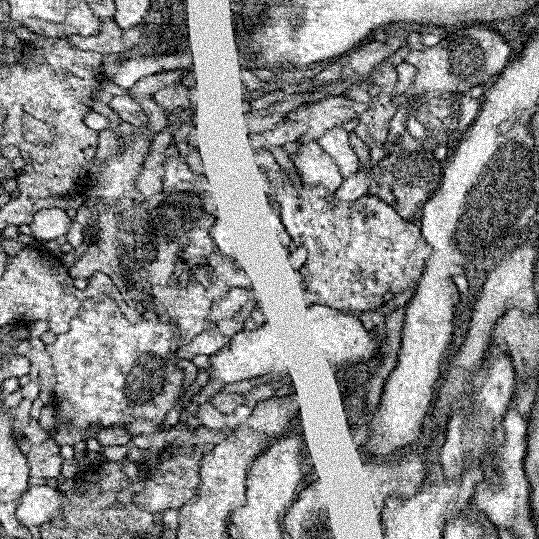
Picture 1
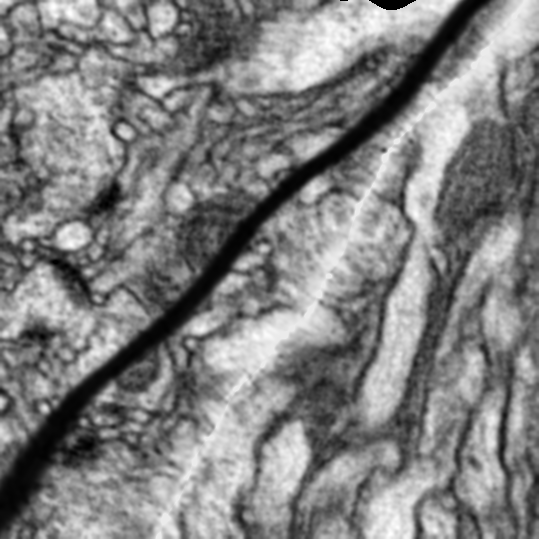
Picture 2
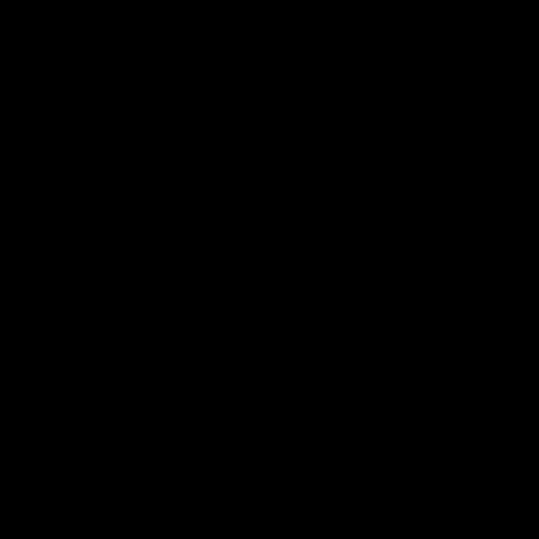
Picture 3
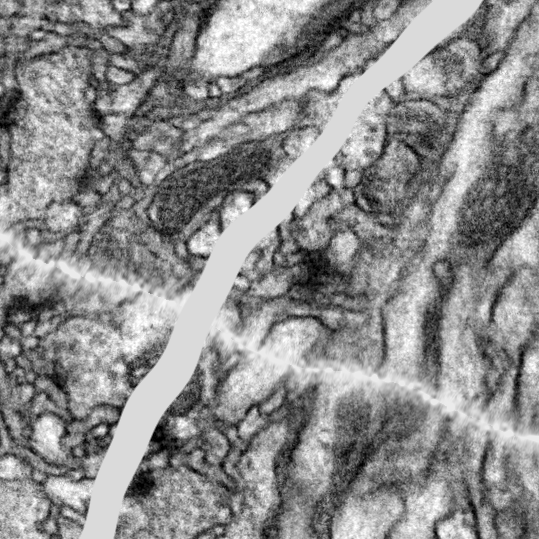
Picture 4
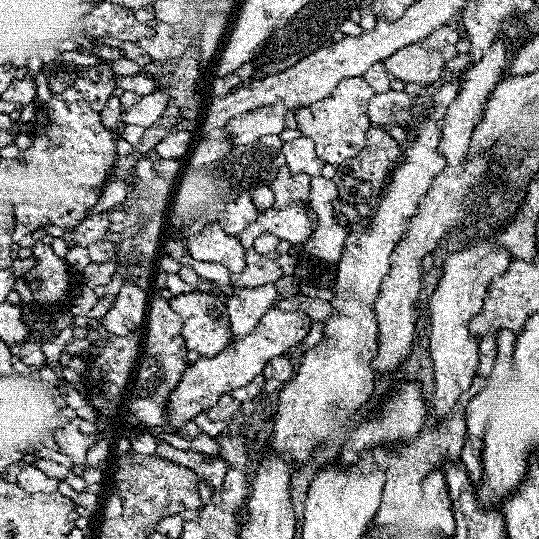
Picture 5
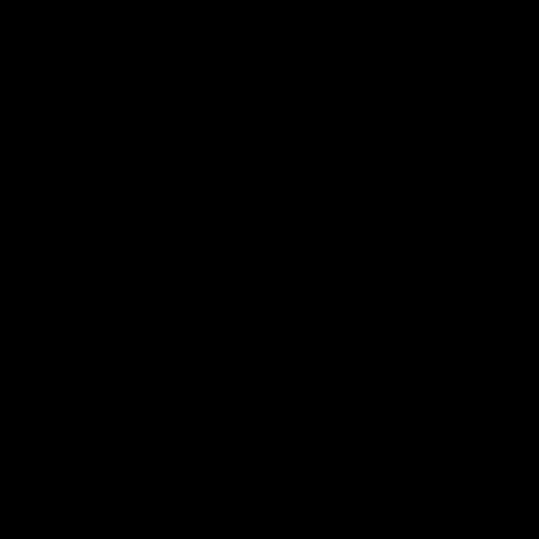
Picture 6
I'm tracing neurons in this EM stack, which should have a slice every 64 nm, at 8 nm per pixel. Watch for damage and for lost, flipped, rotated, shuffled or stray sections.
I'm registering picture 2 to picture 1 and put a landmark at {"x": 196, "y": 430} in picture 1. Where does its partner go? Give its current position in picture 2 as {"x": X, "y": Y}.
{"x": 197, "y": 422}

